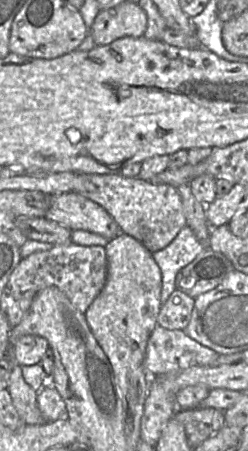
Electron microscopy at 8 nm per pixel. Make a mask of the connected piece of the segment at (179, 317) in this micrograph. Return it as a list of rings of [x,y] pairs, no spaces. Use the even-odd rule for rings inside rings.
[[[175,289],[161,305],[157,323],[169,330],[184,330],[190,322],[194,304],[194,298]]]

